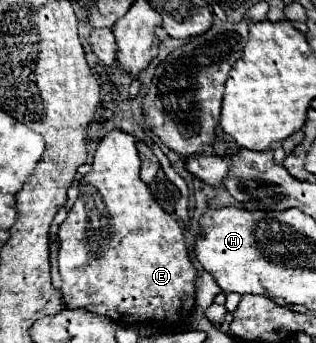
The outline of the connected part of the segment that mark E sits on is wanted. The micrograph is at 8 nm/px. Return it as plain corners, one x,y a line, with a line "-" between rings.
113,130
99,142
99,148
93,156
93,170
79,184
79,198
73,204
73,208
69,210
67,220
59,226
59,244
61,244
61,248
59,248
57,264
59,264
59,274
61,274
61,280
63,280
61,294
63,294
63,300
65,300
67,308
71,308
71,310
83,308
83,310
89,310
89,312
95,312
95,314
101,314
101,316
109,316
117,324
145,324
145,322
175,324
175,322
185,322
189,318
191,310
195,308
195,268
191,264
187,242
185,242
181,226
177,224
177,220
171,214
167,214
155,202
147,184
141,182
139,164
141,164
141,160
139,160
137,148
135,148
135,138
131,134
123,134
121,130

